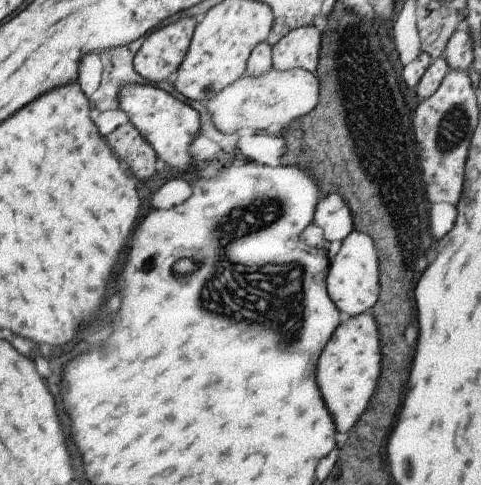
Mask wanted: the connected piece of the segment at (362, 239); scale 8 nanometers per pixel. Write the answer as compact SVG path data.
M357 228L345 237L339 252L330 259L326 288L331 301L341 313L356 316L375 307L381 289L379 277L378 249L371 236Z

